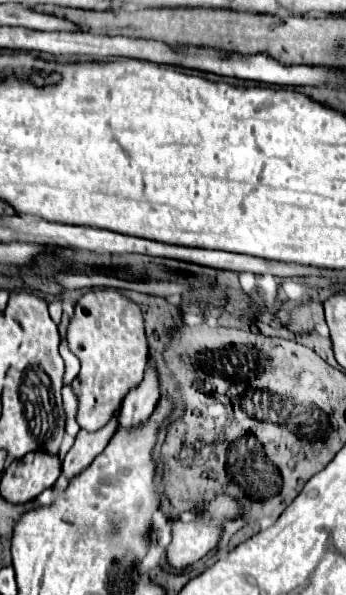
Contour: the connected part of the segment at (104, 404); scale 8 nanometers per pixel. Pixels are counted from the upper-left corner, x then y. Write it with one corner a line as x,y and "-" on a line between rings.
91,291
77,301
67,341
81,361
81,371
73,381
73,389
79,395
77,423
93,433
111,421
123,397
143,381
149,357
141,311
117,291

